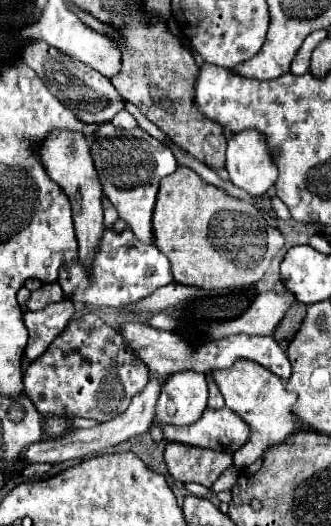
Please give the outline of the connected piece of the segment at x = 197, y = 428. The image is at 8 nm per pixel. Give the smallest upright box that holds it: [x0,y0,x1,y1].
[163,407,249,453]

